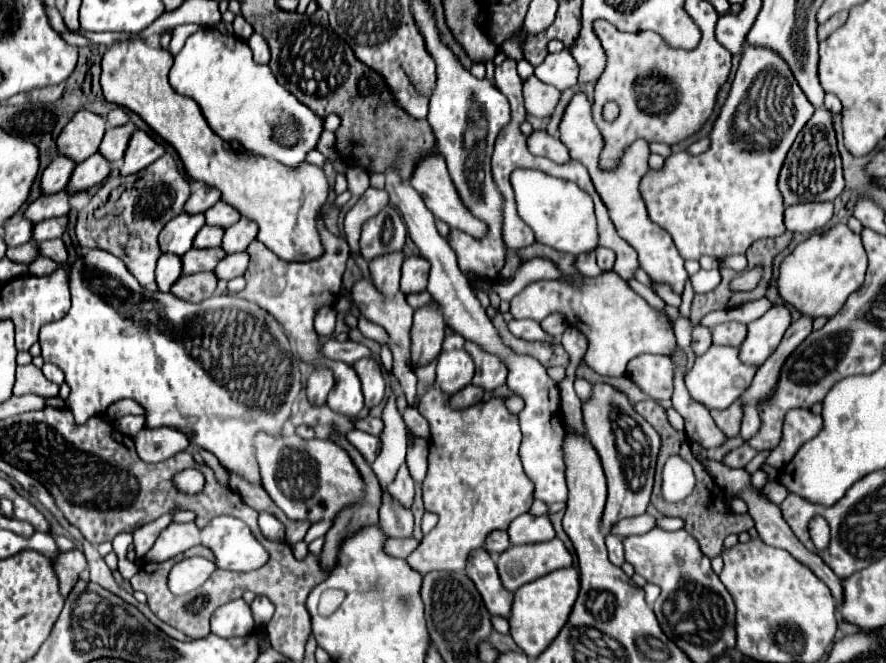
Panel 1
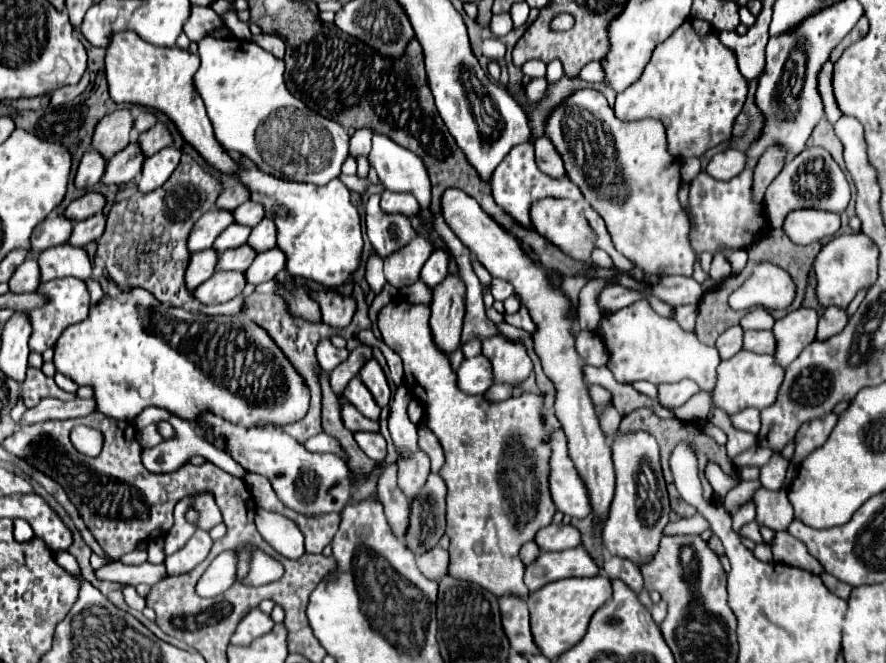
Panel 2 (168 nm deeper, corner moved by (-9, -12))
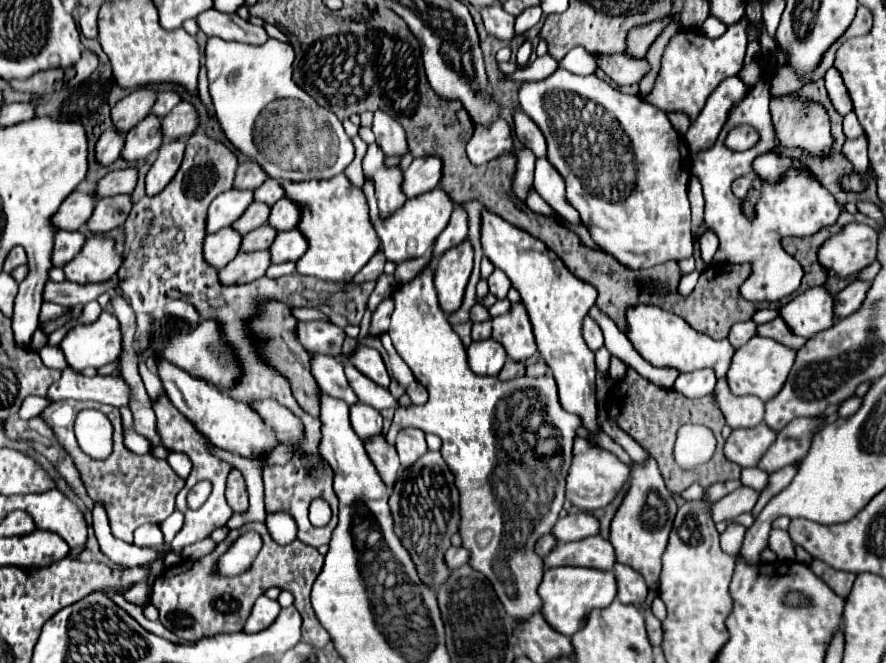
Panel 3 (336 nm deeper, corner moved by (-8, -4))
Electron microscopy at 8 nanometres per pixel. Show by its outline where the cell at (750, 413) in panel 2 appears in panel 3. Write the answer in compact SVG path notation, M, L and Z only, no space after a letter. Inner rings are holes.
M721 378L715 388L715 398L717 404L727 420L727 424L737 430L737 428L753 428L763 422L763 400L757 396L733 396L729 392L727 380Z

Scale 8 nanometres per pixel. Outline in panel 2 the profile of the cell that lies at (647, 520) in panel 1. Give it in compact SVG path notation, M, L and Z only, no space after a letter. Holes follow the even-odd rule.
M696 512L694 516L688 516L688 518L680 518L676 522L670 522L666 526L666 532L664 534L702 534L708 528L710 528L708 520L702 514Z

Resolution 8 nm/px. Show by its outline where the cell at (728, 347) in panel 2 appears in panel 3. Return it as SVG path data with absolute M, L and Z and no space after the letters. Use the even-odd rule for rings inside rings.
M749 320L749 322L737 322L737 324L731 326L731 332L729 332L727 340L731 342L733 348L739 348L739 346L743 346L747 340L751 340L753 334L755 334L755 324L753 324L753 320Z

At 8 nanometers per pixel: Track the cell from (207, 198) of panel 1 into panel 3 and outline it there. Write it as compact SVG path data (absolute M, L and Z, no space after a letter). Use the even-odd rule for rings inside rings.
M245 162L237 168L233 188L237 188L237 190L255 190L257 186L261 186L265 182L265 178L267 178L267 174L255 162Z

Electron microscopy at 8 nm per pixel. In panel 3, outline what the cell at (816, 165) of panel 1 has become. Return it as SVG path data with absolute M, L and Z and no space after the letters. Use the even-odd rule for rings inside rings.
M767 152L767 154L759 154L751 166L765 182L781 182L785 174L793 168L793 160L779 156L775 152Z

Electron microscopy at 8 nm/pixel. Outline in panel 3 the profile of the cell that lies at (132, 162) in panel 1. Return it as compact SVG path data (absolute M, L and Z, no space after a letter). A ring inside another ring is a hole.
M169 140L169 142L161 144L161 148L157 150L157 158L151 164L147 178L145 178L149 196L161 192L161 188L165 188L165 184L169 184L169 180L173 178L173 174L177 172L179 164L183 160L183 150L185 150L183 140Z

